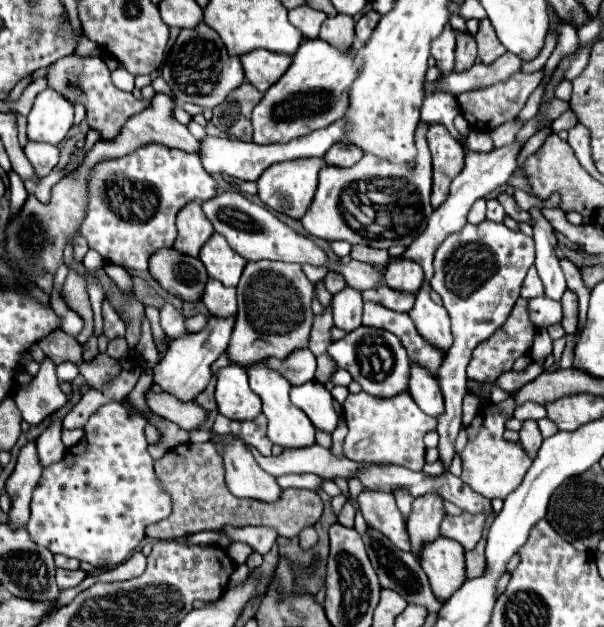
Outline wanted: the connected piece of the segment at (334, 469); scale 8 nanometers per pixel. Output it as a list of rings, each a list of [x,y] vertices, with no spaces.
[[[319,444],[305,448],[287,448],[281,456],[269,456],[269,458],[261,456],[255,448],[251,448],[251,452],[257,464],[273,476],[311,472],[325,480],[335,480],[335,478],[351,480],[357,478],[359,472],[369,468],[369,462],[353,462],[349,458],[335,456],[331,454],[329,448],[323,448]]]

